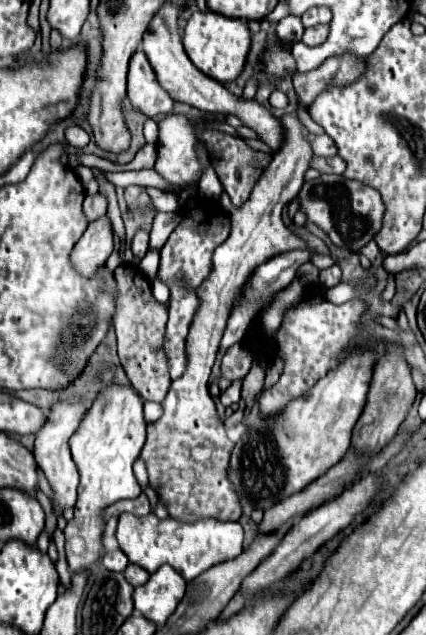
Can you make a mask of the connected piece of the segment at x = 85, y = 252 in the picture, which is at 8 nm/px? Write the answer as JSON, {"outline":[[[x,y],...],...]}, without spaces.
{"outline":[[[104,215],[98,221],[88,223],[88,229],[82,233],[82,239],[72,249],[72,265],[78,269],[78,273],[84,273],[84,277],[94,277],[98,265],[104,265],[112,251],[112,223]]]}

